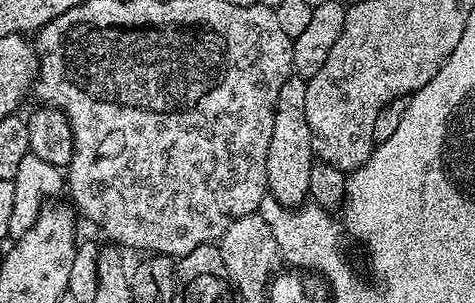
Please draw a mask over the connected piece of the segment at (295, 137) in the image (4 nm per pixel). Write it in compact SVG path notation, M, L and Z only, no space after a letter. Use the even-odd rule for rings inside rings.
M294 73L279 89L279 101L275 105L275 121L271 129L271 145L267 149L267 191L275 196L284 207L296 209L310 198L309 186L311 185L311 169L315 162L313 153L313 138L307 125L307 82L302 76Z

